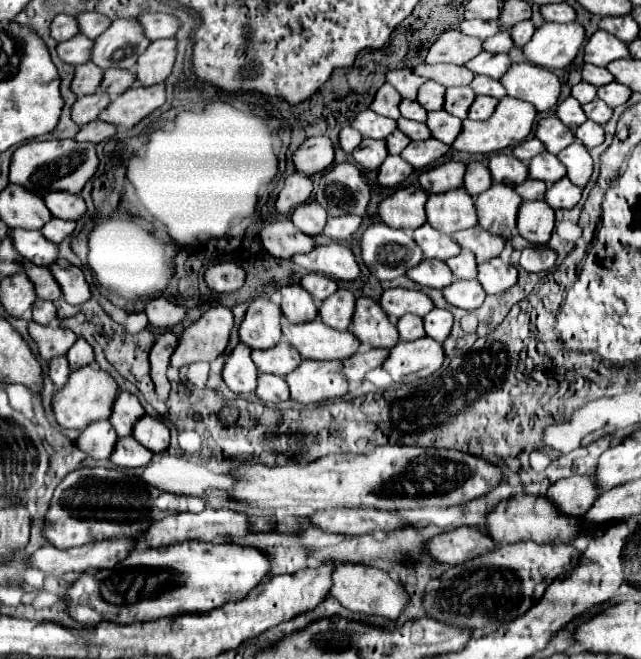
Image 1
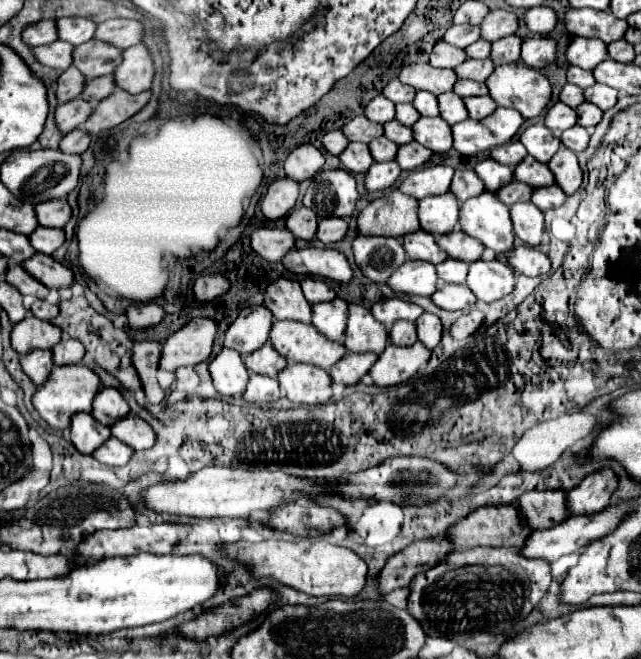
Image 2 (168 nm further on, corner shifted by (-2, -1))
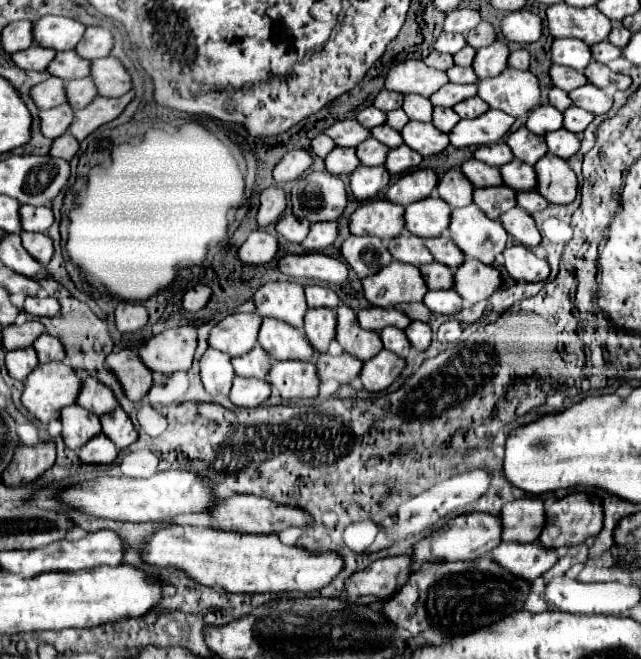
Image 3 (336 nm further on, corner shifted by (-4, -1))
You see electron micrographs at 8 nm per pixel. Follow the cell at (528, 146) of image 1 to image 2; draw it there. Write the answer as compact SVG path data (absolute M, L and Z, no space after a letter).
M515 140L515 142L509 142L509 144L505 144L505 146L493 148L489 156L491 156L493 160L497 160L499 164L505 164L505 166L515 168L515 166L527 156L527 150L523 148L523 144L521 144L519 140Z

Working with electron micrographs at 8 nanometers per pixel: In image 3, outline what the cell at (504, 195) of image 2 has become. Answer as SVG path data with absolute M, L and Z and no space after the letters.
M505 184L491 186L491 188L475 188L473 202L483 212L489 212L491 220L499 220L503 212L517 206L517 192Z

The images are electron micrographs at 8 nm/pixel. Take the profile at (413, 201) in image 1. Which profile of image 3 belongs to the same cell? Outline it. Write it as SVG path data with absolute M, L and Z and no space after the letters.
M387 198L361 204L351 214L351 234L377 236L391 240L405 230L405 206L395 204Z

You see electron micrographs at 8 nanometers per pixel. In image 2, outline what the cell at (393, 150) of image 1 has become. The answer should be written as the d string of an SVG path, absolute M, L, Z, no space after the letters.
M381 136L379 140L371 140L371 156L375 162L389 162L389 160L395 160L395 154L397 154L397 144L387 140L385 136Z

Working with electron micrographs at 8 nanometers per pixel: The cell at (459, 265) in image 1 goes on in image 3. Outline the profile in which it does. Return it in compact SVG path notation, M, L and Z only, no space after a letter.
M431 262L419 268L425 276L429 290L449 290L453 288L453 270L441 262Z

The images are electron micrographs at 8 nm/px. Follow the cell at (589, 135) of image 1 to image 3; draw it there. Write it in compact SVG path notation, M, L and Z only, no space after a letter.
M561 128L561 130L557 130L557 132L549 132L549 134L545 136L545 142L547 142L551 154L561 156L561 158L565 158L565 160L569 160L571 156L575 156L575 154L579 152L579 148L581 148L579 136L575 136L573 132L569 132L569 130L565 130L565 128Z

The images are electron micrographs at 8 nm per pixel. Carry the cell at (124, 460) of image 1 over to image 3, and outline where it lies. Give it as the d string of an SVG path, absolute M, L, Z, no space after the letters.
M95 436L79 450L79 458L87 464L113 464L119 456L119 448L105 436Z

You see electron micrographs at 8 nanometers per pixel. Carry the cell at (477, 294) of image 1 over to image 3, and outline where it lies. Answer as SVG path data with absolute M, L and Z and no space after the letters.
M429 290L423 302L431 312L445 316L455 316L463 310L463 298L457 294L457 290Z

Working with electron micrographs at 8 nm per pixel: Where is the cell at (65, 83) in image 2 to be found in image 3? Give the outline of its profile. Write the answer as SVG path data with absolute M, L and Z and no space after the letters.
M57 76L47 78L45 82L37 84L31 92L33 100L37 102L39 108L53 108L59 104L67 102L67 90L65 90L65 80L59 80Z

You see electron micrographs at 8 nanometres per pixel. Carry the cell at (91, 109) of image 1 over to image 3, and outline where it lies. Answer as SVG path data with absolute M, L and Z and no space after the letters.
M61 104L61 106L55 106L51 110L43 110L39 114L39 118L41 118L41 132L47 138L55 140L69 130L69 126L75 118L75 110L69 104Z

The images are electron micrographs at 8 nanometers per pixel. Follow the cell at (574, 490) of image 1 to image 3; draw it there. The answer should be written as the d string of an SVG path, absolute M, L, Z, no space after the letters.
M525 496L507 502L501 510L501 520L503 520L503 540L537 542L547 522L543 498Z

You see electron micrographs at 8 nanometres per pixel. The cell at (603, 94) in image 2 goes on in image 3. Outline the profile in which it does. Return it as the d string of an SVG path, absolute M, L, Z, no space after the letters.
M585 84L577 90L573 90L569 96L575 106L579 106L587 112L593 112L593 114L605 114L613 106L613 98L607 96L605 92L601 92L601 88L595 88L593 84Z

